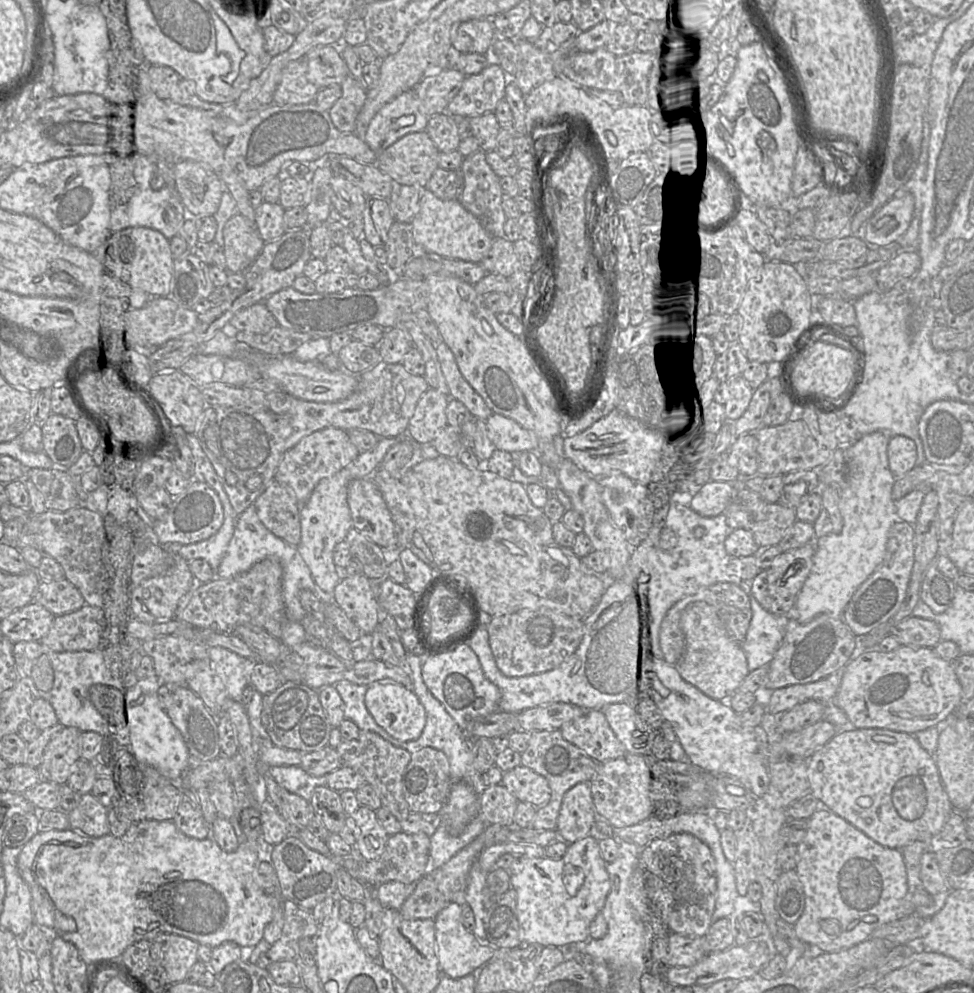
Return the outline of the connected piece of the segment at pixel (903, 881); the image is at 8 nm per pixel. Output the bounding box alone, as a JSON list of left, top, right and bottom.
[794,808,915,952]

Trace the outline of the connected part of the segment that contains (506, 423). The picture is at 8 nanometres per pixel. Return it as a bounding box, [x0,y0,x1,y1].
[484,413,537,453]

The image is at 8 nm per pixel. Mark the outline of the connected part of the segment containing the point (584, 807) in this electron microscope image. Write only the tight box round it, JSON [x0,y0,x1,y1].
[555,781,595,843]

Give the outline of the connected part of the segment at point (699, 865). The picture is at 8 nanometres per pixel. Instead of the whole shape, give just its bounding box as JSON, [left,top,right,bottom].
[640,834,717,937]

